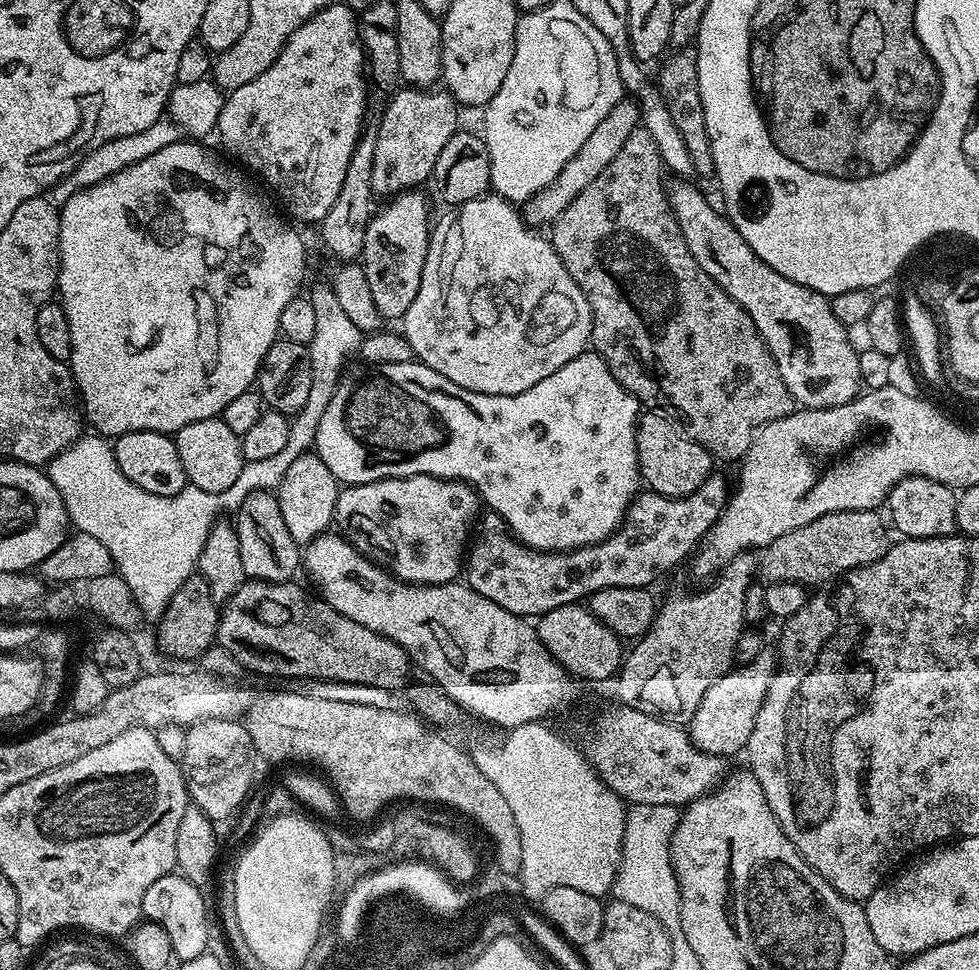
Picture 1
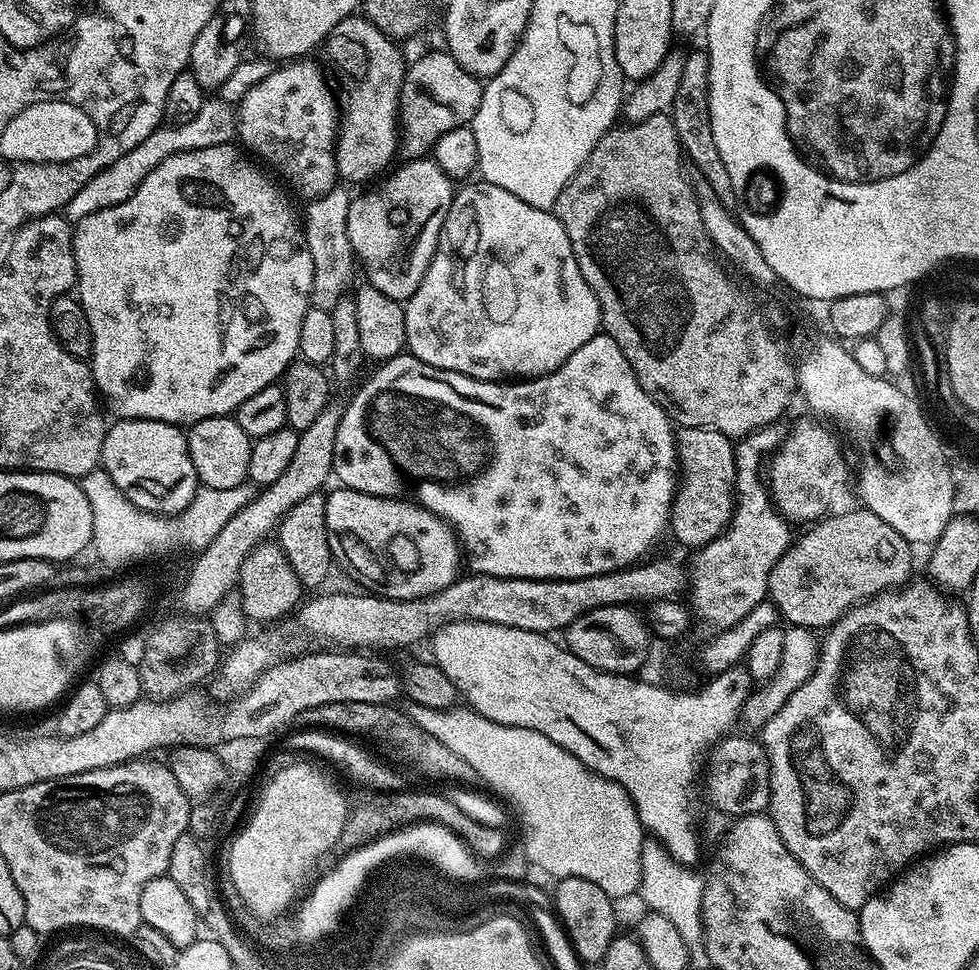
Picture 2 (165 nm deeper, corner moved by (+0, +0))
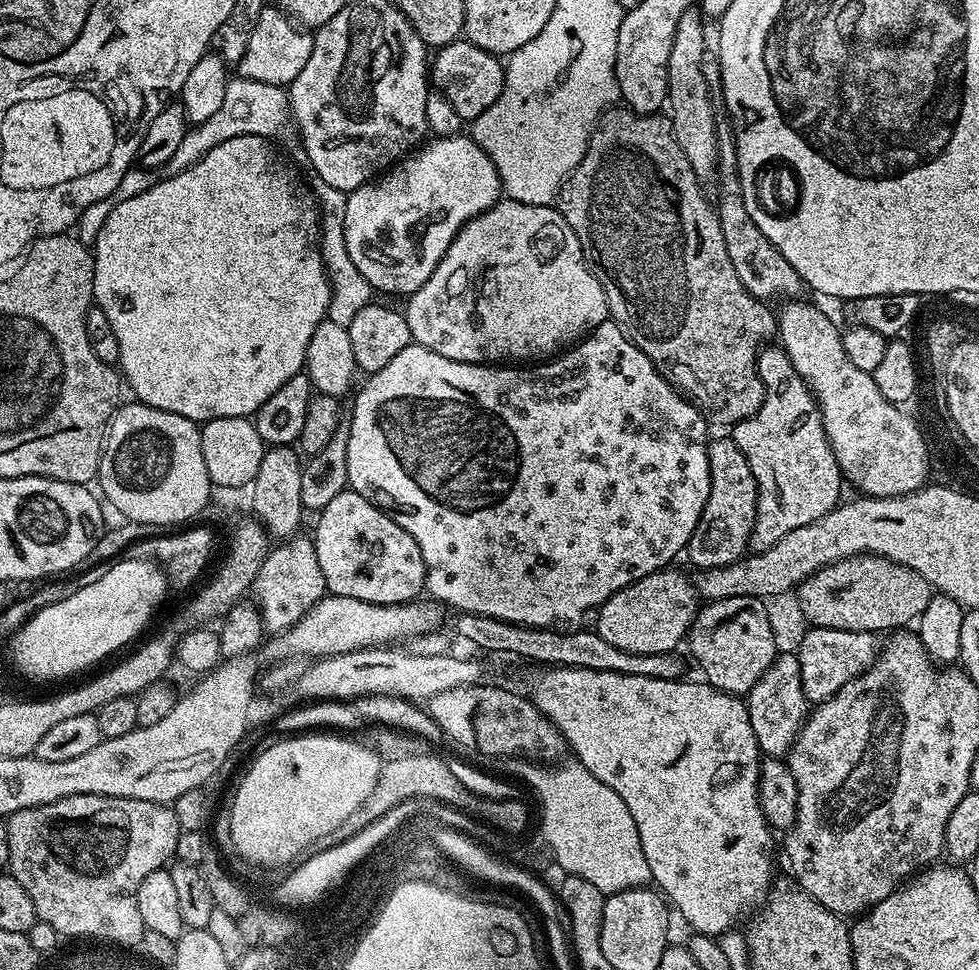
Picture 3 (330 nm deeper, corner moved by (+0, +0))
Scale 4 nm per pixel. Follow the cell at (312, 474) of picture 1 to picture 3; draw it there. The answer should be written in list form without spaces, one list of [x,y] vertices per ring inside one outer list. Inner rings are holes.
[[[304,535],[289,536],[278,548],[273,547],[252,583],[250,596],[260,613],[265,633],[284,632],[294,626],[326,594],[326,578],[322,566],[318,566],[316,541],[311,535]]]

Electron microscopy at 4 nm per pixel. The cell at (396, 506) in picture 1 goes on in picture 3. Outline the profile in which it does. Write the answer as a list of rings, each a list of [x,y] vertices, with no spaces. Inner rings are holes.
[[[345,490],[315,520],[318,566],[322,566],[326,589],[331,595],[358,598],[371,604],[407,604],[425,591],[424,559],[418,542],[398,522],[362,498],[362,494]]]

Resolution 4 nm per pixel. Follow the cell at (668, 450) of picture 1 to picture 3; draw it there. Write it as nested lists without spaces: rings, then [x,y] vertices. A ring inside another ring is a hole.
[[[730,438],[713,439],[708,446],[710,464],[710,498],[702,510],[702,518],[686,549],[697,569],[721,568],[734,564],[749,551],[754,518],[757,514],[757,483],[750,462]]]

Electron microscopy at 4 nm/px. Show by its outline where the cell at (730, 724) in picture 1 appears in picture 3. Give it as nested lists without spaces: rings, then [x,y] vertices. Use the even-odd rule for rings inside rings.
[[[809,627],[801,640],[798,655],[802,670],[802,690],[813,705],[834,698],[846,682],[856,680],[878,659],[875,632],[851,632],[833,628]]]

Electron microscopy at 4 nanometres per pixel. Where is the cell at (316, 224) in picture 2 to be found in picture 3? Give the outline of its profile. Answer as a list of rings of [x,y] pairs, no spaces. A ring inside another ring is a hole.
[[[316,175],[309,179],[308,184],[320,210],[320,253],[328,272],[328,280],[331,282],[331,300],[327,319],[347,327],[354,320],[358,311],[371,303],[374,290],[366,282],[366,278],[359,273],[354,262],[350,261],[349,251],[346,250],[345,214],[346,202],[348,201],[347,193],[335,189],[334,186],[327,185],[322,178]]]

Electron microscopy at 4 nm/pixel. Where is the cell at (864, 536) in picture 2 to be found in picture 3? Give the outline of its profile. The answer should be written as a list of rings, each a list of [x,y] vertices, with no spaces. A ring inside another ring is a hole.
[[[867,554],[827,564],[805,578],[794,592],[809,625],[877,634],[888,634],[916,622],[933,595],[932,585],[910,566]]]

